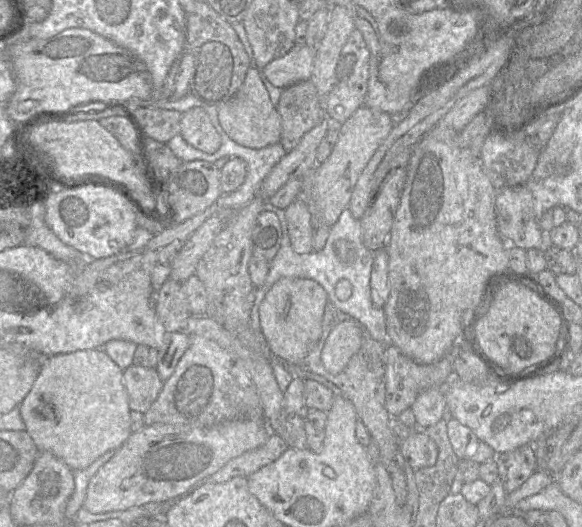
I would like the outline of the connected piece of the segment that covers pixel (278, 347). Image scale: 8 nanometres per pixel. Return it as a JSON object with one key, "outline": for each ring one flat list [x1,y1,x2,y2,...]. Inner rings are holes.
{"outline":[[282,277,270,286,259,306,261,331,272,358,299,365,322,334,322,320,328,299,325,289,315,280]]}

